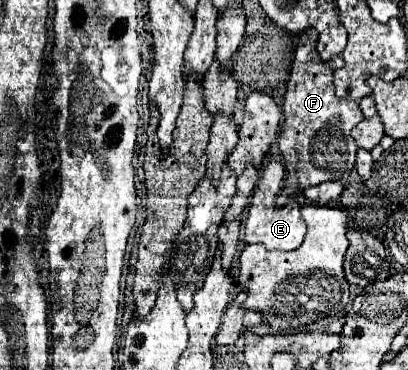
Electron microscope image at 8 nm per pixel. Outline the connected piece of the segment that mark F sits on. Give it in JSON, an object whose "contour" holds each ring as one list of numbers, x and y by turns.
{"contour":[[307,30,295,50,295,60,287,80,287,92,283,98,283,126,279,134,279,150,285,158,287,178,285,192,305,190,309,186,339,180,343,182,355,166,355,142,351,130,361,122,361,108,355,100,337,98,333,88,333,72,344,66,341,55,323,62,315,50,315,30]]}

